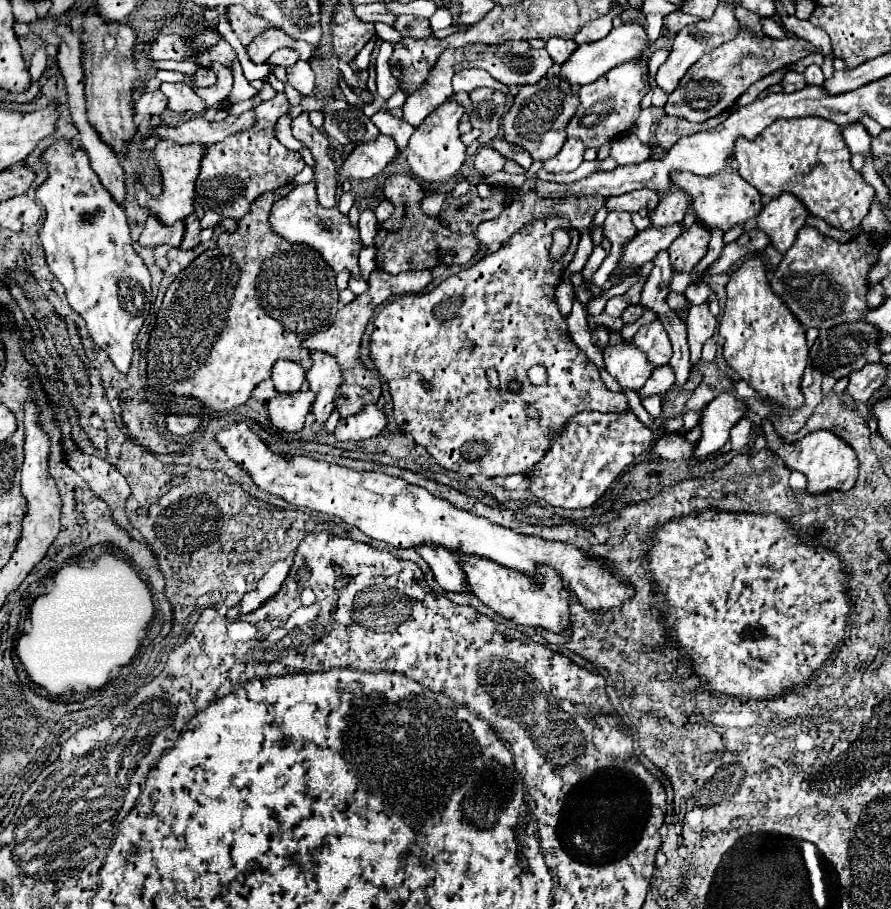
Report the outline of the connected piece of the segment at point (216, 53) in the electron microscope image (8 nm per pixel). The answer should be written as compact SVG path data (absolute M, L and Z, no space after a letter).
M220 39L218 41L218 45L214 45L212 49L208 49L208 53L210 53L210 59L212 61L220 61L222 65L232 65L232 61L236 59L236 53L234 53L234 49L226 43L226 39Z

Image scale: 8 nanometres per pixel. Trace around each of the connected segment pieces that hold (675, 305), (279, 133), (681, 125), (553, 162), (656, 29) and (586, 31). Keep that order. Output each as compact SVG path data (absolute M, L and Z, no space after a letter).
M670 292L667 303L673 311L678 309L680 318L682 321L686 322L690 305L687 303L684 295Z
M290 109L278 119L278 123L276 123L276 137L278 137L278 141L282 141L288 149L292 149L292 151L300 151L304 145L300 145L294 137L292 137L292 133L290 133L290 123L292 123L292 119L290 119Z
M722 113L720 117L714 117L714 119L708 119L704 123L688 123L680 117L664 117L656 129L656 135L654 135L654 141L658 147L662 149L670 149L678 139L686 137L686 135L692 135L692 133L698 133L698 131L708 131L708 129L714 129L716 125L720 125L724 119L728 117L728 113Z
M568 137L564 147L560 149L560 153L544 163L544 169L550 173L574 171L584 161L584 151L586 151L586 145L578 137Z
M646 15L646 27L648 27L650 41L656 41L660 37L662 23L664 23L664 15Z
M616 3L606 15L598 17L598 19L594 19L594 21L588 21L588 23L580 29L580 33L574 37L574 41L576 41L578 45L582 45L582 43L592 43L592 41L604 39L604 37L610 33L610 29L612 29L612 19L614 19L616 15L620 15L622 11L626 11L626 9L632 9L632 5L630 5L630 3L626 3L626 5Z

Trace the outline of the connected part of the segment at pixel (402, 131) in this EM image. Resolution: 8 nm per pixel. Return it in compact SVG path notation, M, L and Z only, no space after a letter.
M378 111L376 115L372 115L372 117L370 117L370 121L378 127L378 131L380 131L380 133L394 137L394 141L396 141L396 145L398 145L398 149L400 149L400 153L406 149L408 139L410 139L410 135L412 135L412 131L414 131L414 129L412 129L404 119L394 117L394 115L392 115L392 113L388 113L388 111Z

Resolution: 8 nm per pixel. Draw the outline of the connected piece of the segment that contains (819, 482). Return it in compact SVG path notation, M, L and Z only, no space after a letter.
M770 419L762 421L764 433L768 437L768 449L784 459L788 469L796 469L808 477L808 493L824 493L826 489L840 489L848 491L858 477L858 457L854 449L832 431L812 431L806 437L798 439L796 443L784 443L782 437L774 431Z

